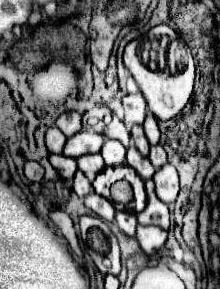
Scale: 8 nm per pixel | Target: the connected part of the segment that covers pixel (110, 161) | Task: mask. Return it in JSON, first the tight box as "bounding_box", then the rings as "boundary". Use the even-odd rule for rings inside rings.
{"bounding_box":[101,140,125,166],"boundary":[[[105,140],[101,148],[101,156],[107,166],[119,166],[125,164],[125,146],[119,140]]]}

